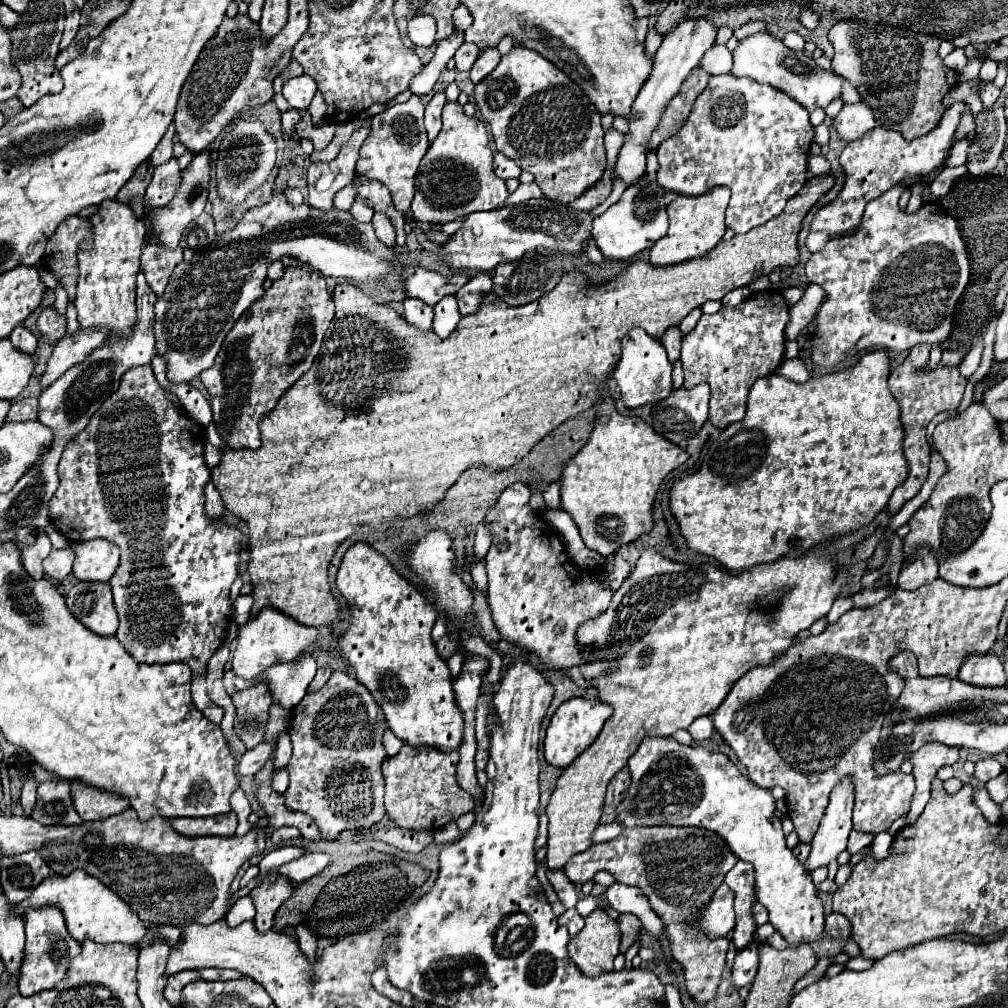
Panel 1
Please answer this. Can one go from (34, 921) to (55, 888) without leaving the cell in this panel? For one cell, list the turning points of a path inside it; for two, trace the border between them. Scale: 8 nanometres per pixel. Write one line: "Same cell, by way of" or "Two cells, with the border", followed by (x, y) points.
Two cells, with the border (24, 917), (30, 910), (57, 907), (58, 911), (61, 911), (62, 919), (65, 919), (69, 934), (82, 945)

